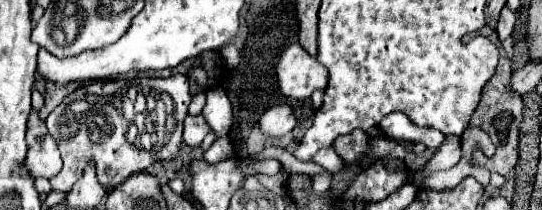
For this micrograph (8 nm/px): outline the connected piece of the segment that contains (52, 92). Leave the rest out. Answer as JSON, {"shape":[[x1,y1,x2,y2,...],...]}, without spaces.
{"shape":[[46,81,46,93,44,93,44,99,46,99,46,105,38,111,38,117,44,121,60,103,66,95,74,93,76,89,80,87,80,83,68,83,68,85,56,85,56,83,48,83]]}

